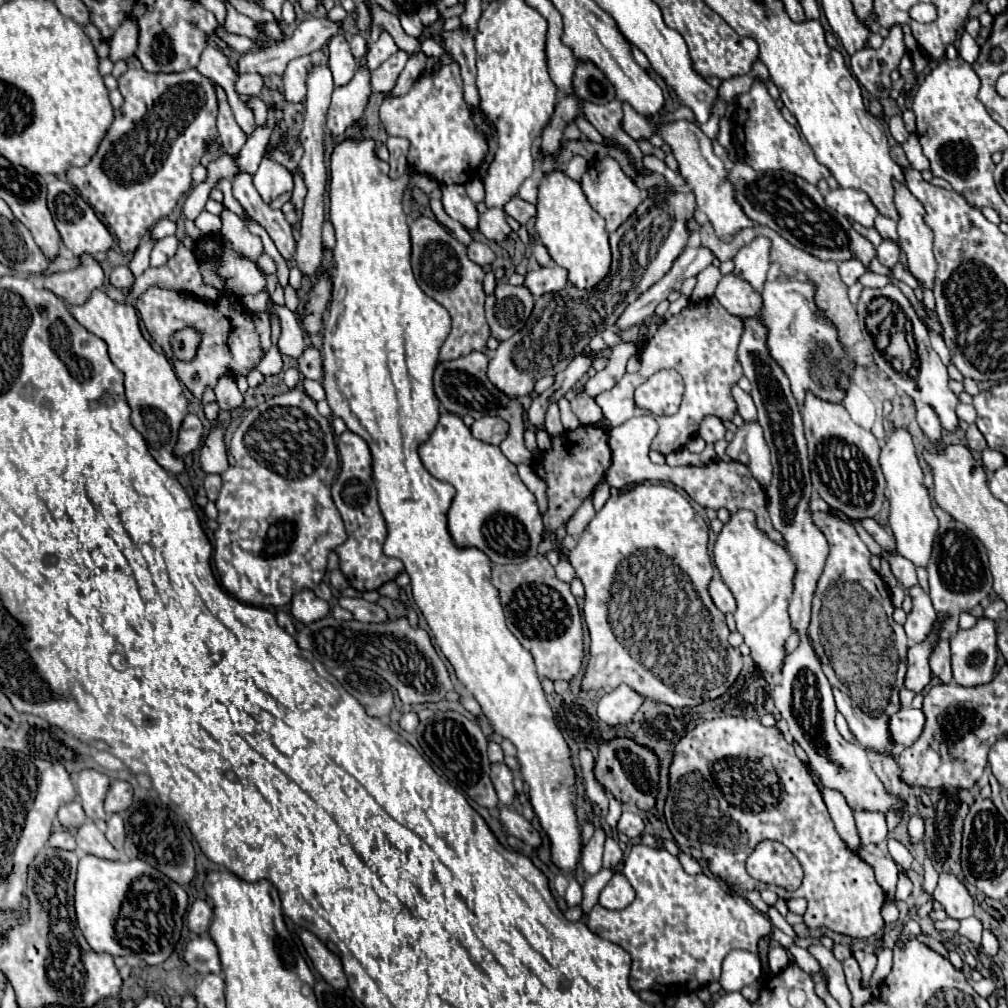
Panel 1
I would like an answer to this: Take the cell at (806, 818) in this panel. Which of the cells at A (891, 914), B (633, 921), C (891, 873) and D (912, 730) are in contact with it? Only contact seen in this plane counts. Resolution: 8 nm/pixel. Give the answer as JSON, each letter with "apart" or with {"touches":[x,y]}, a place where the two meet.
{"A":{"touches":[881,914]},"B":{"touches":[720,881]},"C":{"touches":[874,874]},"D":"apart"}

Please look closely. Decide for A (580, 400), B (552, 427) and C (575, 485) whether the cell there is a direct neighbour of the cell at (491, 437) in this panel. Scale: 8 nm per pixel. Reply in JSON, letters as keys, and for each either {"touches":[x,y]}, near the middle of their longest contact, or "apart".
{"A":"apart","B":"apart","C":"apart"}

